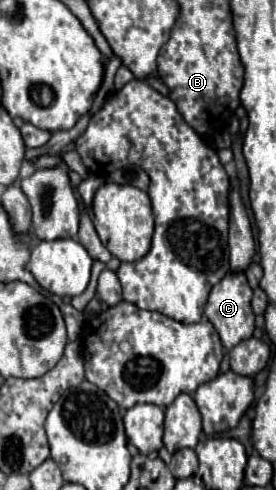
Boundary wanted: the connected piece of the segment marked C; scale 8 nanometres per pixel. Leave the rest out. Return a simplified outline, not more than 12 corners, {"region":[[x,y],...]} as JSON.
{"region":[[244,272],[212,288],[204,314],[226,350],[252,338]]}

